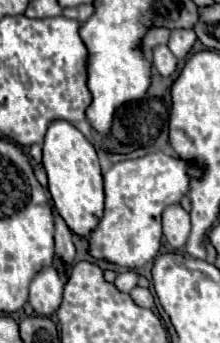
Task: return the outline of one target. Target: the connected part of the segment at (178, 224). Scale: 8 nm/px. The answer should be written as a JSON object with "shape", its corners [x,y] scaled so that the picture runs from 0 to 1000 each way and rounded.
{"shape":[[[768,595],[741,618],[741,682],[750,682],[759,706],[795,729],[814,729],[841,717],[859,676],[868,676],[859,618],[832,612],[823,595]]]}

